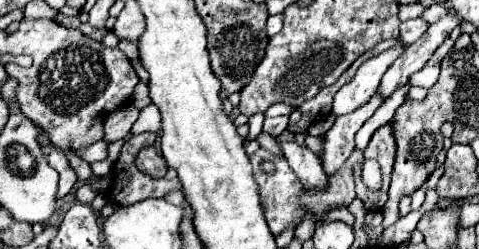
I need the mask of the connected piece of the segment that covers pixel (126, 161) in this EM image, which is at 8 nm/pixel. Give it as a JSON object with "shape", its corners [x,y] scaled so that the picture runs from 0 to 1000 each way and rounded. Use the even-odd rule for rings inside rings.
{"shape":[[[299,530],[290,546],[273,546],[257,578],[257,602],[232,683],[232,739],[223,755],[228,811],[236,811],[244,827],[269,827],[290,803],[340,795],[344,779],[361,771],[361,763],[378,763],[374,715],[324,723],[324,715],[290,691],[282,667],[282,635],[286,635],[290,602],[311,578],[324,578],[328,546],[332,546],[332,530]]]}

